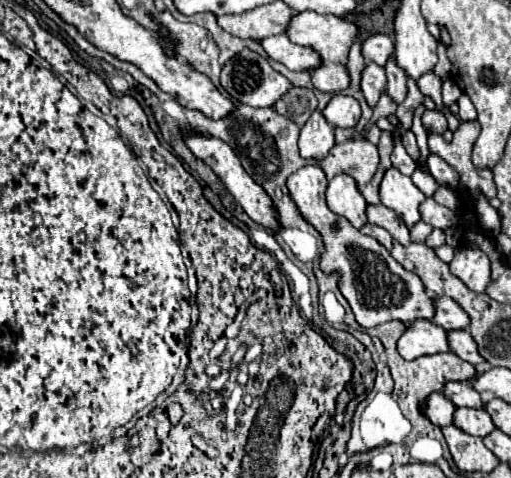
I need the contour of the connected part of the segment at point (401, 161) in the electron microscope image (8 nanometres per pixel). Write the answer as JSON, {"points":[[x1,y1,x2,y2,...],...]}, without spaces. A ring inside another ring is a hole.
{"points":[[401,133,397,135,395,139,395,149,393,149,393,155,391,155,391,161,393,161,393,167,399,169,403,175,413,175,415,171,415,161,407,155,403,143,401,143]]}

